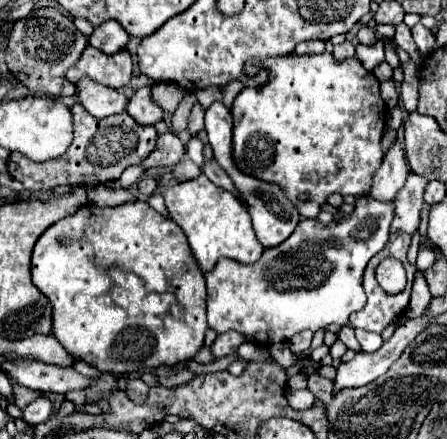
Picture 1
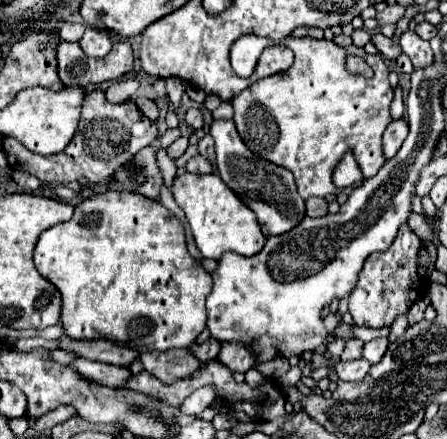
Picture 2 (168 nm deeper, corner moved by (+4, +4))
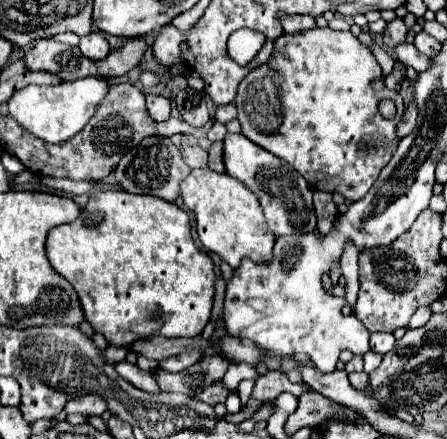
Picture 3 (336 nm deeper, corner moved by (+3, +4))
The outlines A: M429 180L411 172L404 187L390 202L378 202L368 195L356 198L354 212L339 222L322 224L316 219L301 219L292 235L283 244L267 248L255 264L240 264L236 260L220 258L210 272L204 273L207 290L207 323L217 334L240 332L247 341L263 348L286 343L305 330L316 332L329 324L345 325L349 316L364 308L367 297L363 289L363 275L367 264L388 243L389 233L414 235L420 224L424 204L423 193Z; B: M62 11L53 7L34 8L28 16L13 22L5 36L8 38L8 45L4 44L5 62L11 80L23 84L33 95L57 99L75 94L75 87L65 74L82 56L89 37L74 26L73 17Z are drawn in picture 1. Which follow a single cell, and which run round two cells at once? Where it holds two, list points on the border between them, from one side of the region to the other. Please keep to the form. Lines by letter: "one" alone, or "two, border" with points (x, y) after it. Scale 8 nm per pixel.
A: two, border (391, 201), (394, 213), (388, 228), (389, 232)
B: one

